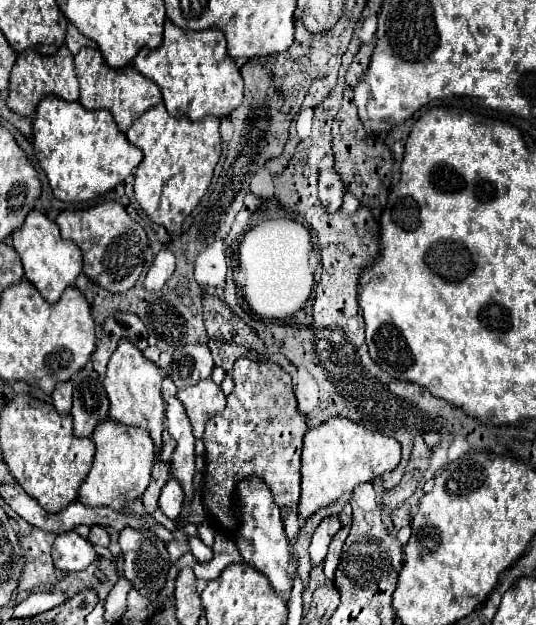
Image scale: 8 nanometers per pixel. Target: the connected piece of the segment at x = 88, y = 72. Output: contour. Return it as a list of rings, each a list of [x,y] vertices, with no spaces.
[[[83,47],[77,55],[75,55],[75,73],[81,85],[81,99],[79,103],[85,109],[107,109],[113,113],[115,123],[119,125],[119,129],[125,133],[129,129],[129,125],[147,109],[151,109],[153,105],[157,105],[161,101],[161,91],[157,85],[153,85],[151,79],[147,79],[145,75],[137,73],[135,67],[125,67],[125,69],[113,69],[105,63],[103,55],[99,53],[99,49],[91,49],[91,47]]]

